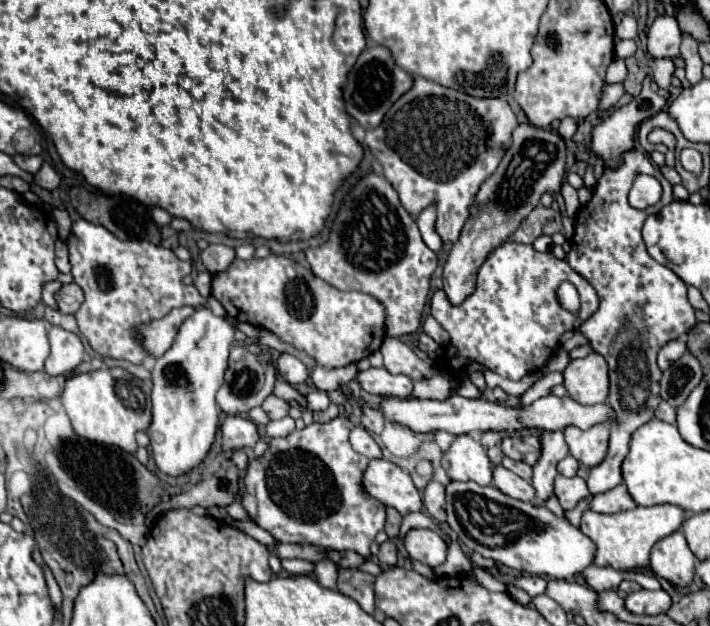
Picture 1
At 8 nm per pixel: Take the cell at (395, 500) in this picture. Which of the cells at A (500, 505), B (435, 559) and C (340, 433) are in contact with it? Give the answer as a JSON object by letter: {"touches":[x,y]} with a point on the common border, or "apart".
{"A":"apart","B":"apart","C":{"touches":[366,490]}}

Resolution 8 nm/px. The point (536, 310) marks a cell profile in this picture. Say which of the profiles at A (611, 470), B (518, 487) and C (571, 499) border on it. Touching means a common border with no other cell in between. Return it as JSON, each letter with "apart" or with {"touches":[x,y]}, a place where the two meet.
{"A":{"touches":[582,276]},"B":"apart","C":"apart"}

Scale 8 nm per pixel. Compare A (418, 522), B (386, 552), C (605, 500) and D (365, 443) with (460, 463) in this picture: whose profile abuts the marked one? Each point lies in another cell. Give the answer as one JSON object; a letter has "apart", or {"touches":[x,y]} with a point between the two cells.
{"A":"apart","B":"apart","C":"apart","D":"apart"}

